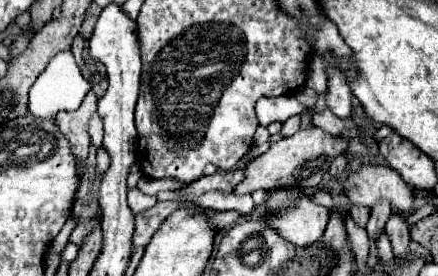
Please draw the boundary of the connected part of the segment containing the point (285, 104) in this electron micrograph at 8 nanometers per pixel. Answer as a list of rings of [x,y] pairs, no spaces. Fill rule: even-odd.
[[[279,95],[279,97],[263,97],[257,101],[257,119],[259,125],[269,125],[273,121],[287,121],[293,115],[303,115],[305,111],[311,111],[309,107],[303,107],[295,95]]]

